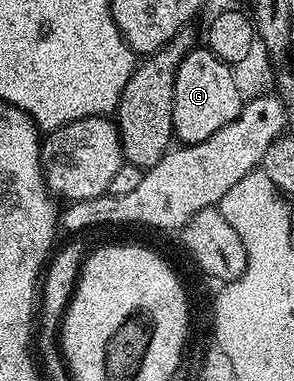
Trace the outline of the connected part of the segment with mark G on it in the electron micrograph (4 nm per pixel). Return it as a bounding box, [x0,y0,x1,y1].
[172,46,244,144]

